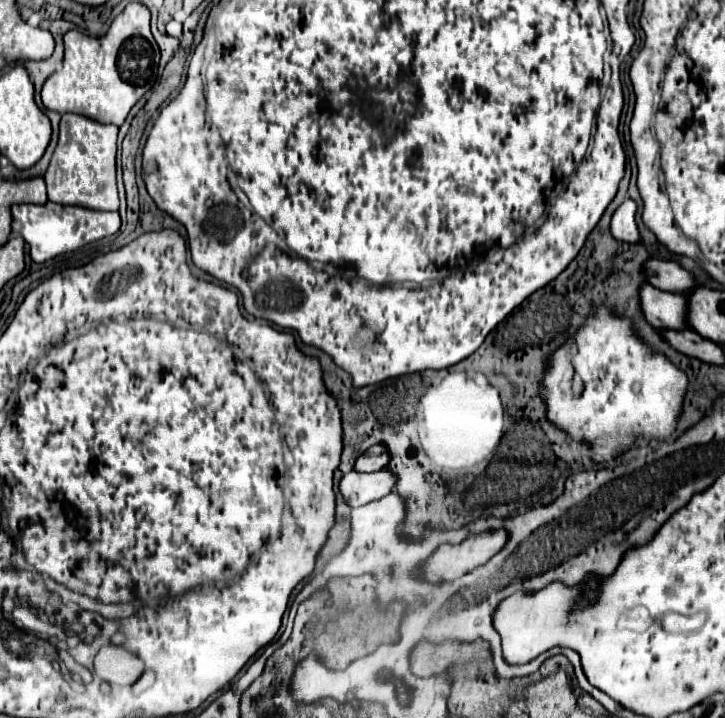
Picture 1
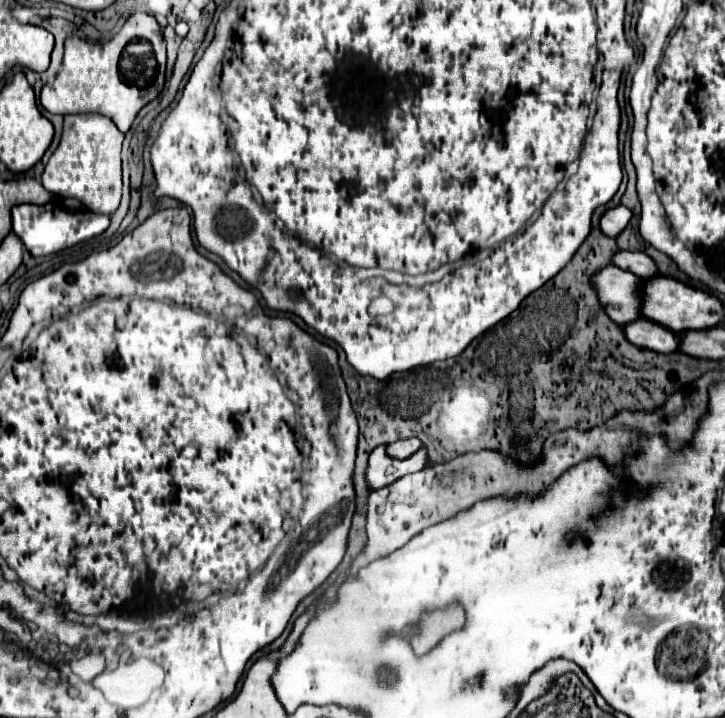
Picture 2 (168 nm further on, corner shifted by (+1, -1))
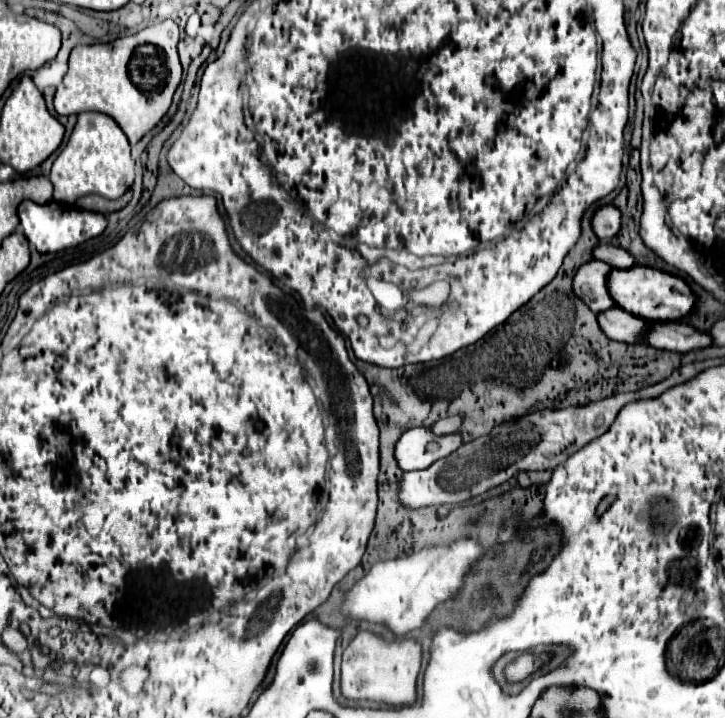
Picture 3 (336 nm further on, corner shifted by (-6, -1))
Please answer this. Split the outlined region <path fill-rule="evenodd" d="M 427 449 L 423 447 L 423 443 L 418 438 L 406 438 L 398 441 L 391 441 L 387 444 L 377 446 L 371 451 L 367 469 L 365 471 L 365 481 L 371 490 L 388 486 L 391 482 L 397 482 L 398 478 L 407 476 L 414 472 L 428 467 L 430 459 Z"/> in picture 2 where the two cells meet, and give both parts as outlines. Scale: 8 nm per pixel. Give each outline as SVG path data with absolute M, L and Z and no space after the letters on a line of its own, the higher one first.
M406 438L388 443L387 453L390 457L402 460L409 458L411 454L418 452L422 447L423 443L418 438Z
M387 444L377 446L371 451L365 481L371 490L388 486L391 482L397 482L398 478L407 476L428 467L430 459L425 447L411 454L409 458L402 460L390 457L387 453Z

